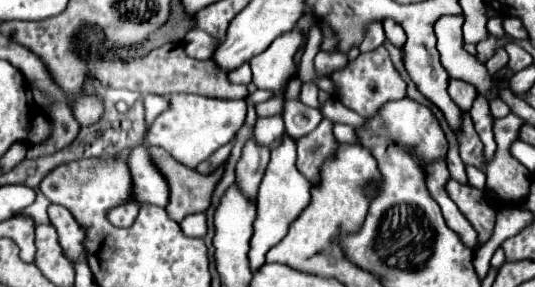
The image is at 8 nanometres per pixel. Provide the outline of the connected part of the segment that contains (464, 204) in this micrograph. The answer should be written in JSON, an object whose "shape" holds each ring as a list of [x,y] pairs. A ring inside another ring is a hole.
{"shape":[[[449,180],[445,184],[445,190],[449,192],[449,198],[457,204],[457,208],[473,222],[473,228],[477,230],[481,244],[489,240],[493,234],[493,224],[495,224],[495,214],[497,210],[485,202],[481,202],[483,192],[477,188],[471,188],[469,184],[459,184],[457,180]]]}

